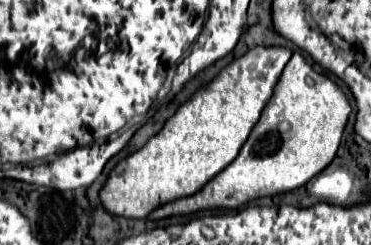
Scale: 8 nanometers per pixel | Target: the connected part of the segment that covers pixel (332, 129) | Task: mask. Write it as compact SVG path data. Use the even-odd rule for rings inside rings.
M294 52L274 88L270 104L264 106L260 120L252 128L236 160L194 196L168 202L156 208L148 218L162 220L172 214L184 216L208 208L232 210L250 200L276 196L304 186L336 156L350 110L350 102L342 90L330 78L314 72L300 52Z

